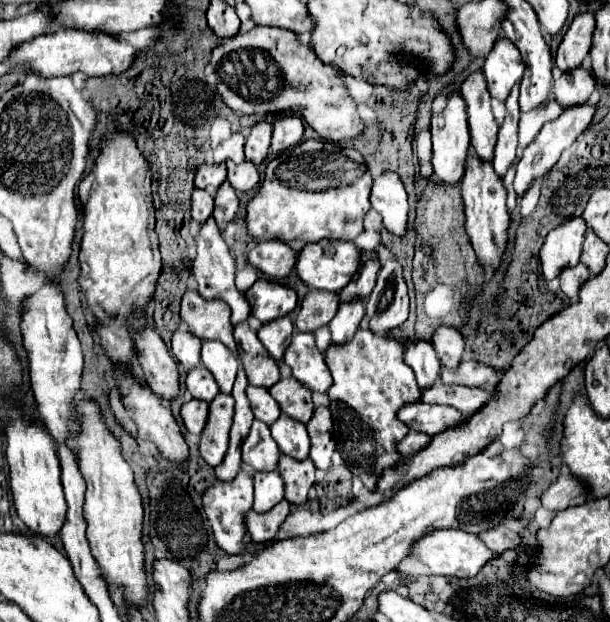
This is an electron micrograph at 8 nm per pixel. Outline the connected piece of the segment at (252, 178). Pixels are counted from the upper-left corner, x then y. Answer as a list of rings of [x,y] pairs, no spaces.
[[[244,160],[242,164],[234,164],[234,162],[226,162],[228,166],[228,182],[238,190],[238,192],[246,192],[250,188],[254,188],[260,182],[258,176],[258,168],[254,164],[250,164],[248,160]]]

